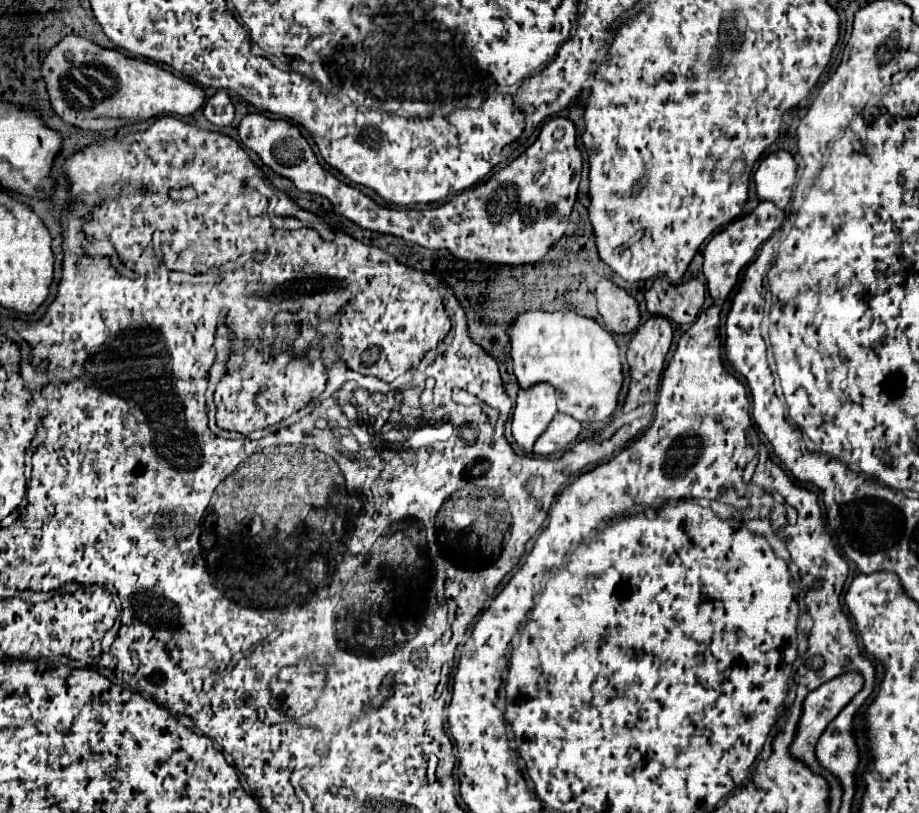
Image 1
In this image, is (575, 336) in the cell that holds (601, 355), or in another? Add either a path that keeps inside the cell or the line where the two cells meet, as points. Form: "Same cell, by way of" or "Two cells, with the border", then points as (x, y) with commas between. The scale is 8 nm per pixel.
Same cell, by way of (594, 363)

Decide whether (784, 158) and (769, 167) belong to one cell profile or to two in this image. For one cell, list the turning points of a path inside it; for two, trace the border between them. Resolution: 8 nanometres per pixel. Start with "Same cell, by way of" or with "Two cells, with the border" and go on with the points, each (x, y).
Same cell, by way of (778, 165)

